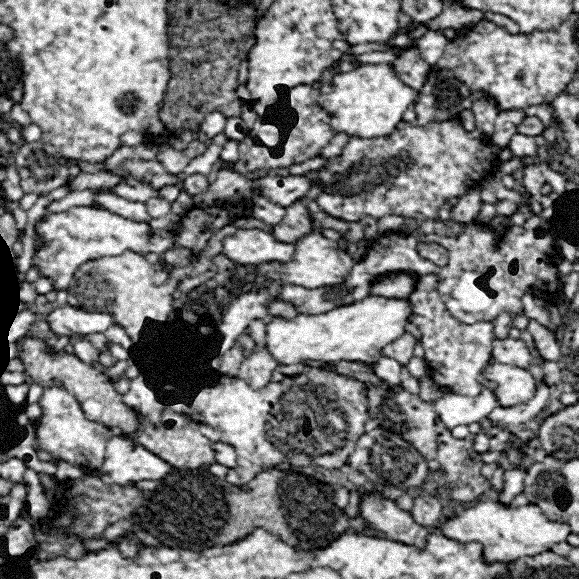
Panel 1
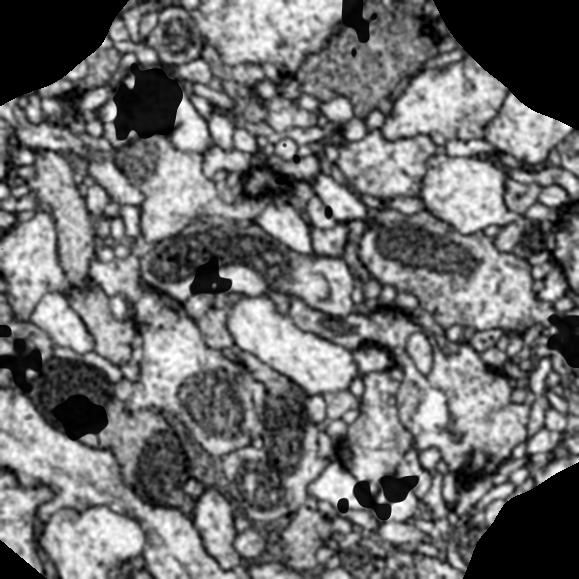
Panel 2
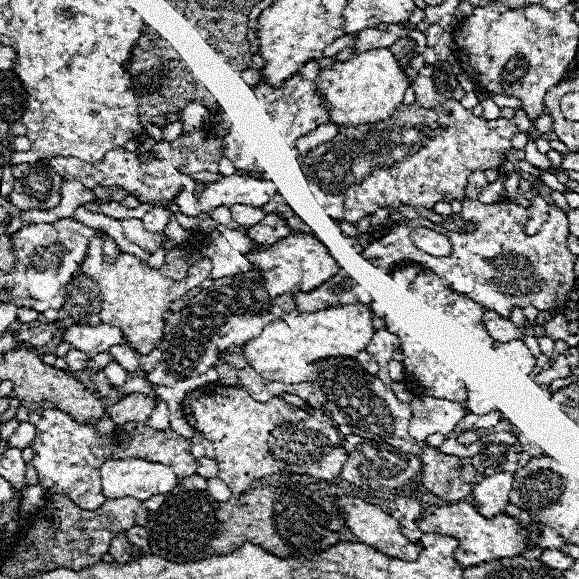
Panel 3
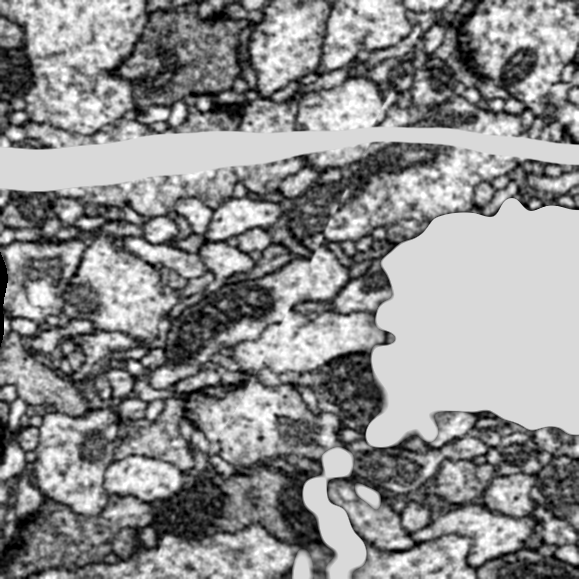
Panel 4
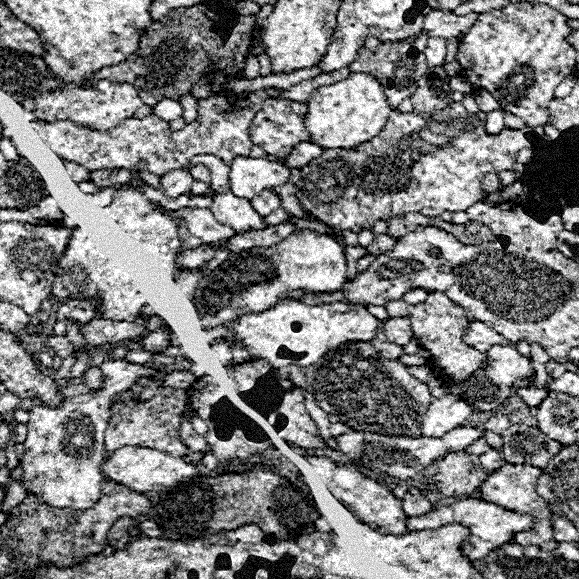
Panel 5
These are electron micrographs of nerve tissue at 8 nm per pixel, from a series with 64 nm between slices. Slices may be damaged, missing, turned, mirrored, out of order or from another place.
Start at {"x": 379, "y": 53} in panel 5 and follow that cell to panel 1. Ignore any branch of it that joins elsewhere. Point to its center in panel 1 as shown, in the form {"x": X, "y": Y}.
{"x": 413, "y": 71}

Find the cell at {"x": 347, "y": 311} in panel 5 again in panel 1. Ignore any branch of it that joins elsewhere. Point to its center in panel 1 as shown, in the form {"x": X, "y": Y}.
{"x": 358, "y": 333}

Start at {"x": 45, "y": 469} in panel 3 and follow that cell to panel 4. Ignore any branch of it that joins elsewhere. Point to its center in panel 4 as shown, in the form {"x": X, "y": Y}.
{"x": 73, "y": 452}

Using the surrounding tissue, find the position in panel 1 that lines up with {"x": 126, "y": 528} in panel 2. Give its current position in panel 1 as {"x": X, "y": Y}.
{"x": 317, "y": 577}

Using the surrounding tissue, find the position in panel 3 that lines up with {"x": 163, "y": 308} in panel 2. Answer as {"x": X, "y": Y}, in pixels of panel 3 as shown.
{"x": 202, "y": 400}

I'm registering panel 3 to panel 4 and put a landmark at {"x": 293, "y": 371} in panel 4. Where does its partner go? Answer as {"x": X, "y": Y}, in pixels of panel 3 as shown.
{"x": 286, "y": 384}

